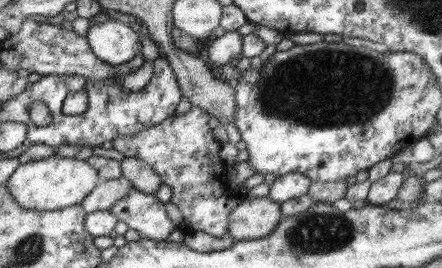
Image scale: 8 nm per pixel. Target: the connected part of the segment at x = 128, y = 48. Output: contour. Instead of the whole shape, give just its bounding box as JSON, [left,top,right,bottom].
[85,18,142,66]

